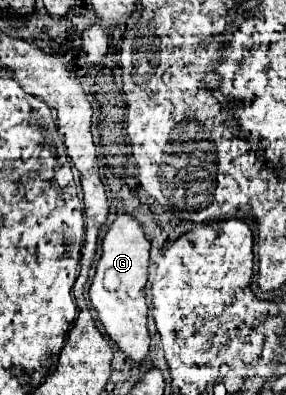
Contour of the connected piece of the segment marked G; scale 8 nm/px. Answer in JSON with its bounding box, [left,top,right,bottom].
[90,214,150,362]

